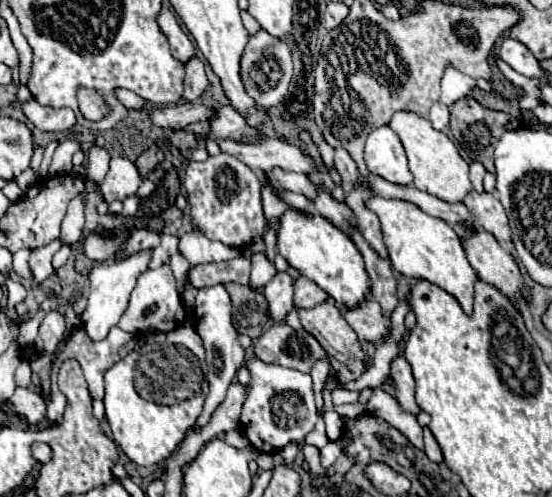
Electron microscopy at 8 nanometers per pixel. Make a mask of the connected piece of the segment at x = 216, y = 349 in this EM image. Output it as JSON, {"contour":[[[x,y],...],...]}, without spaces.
{"contour":[[[211,286],[211,288],[201,288],[197,292],[197,300],[195,300],[195,328],[205,344],[207,350],[207,380],[209,380],[209,394],[205,398],[205,406],[201,416],[195,422],[195,428],[203,428],[209,420],[211,414],[217,410],[217,406],[225,400],[227,388],[233,382],[239,366],[245,362],[245,350],[241,348],[239,340],[237,340],[237,332],[231,324],[231,298],[225,290],[225,286]]]}

